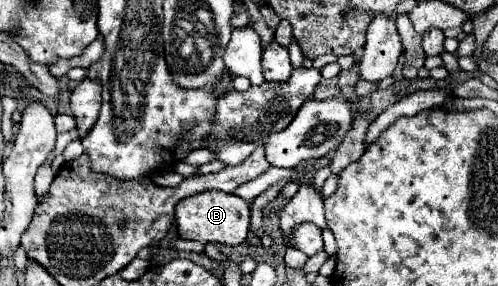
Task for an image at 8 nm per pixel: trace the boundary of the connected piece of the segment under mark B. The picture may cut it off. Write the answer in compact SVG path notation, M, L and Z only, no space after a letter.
M207 190L203 194L195 194L181 200L175 208L175 222L179 236L185 240L197 240L201 244L213 242L213 244L237 246L243 244L249 234L249 214L251 214L249 206L243 198L219 190Z

